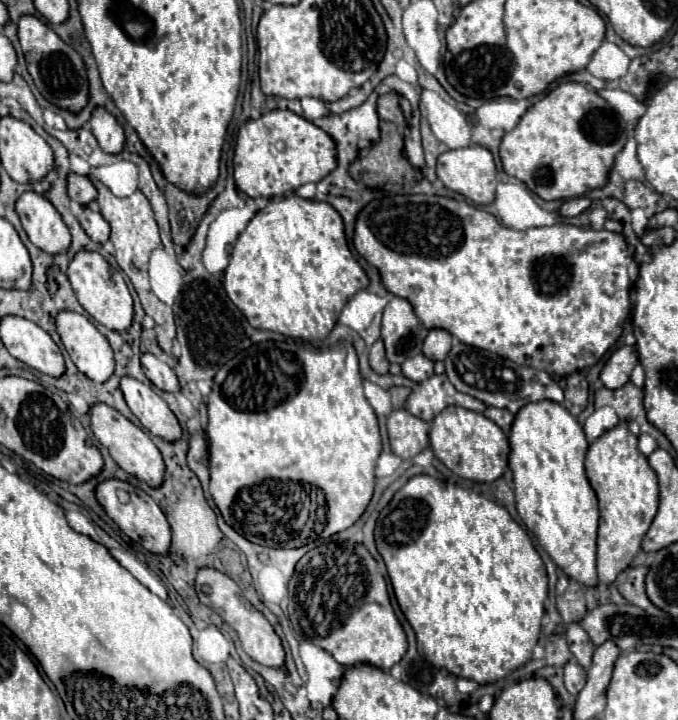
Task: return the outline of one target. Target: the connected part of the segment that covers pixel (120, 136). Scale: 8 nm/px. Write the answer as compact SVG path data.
M95 108L93 116L91 116L91 130L103 152L119 154L125 150L123 128L105 108Z

